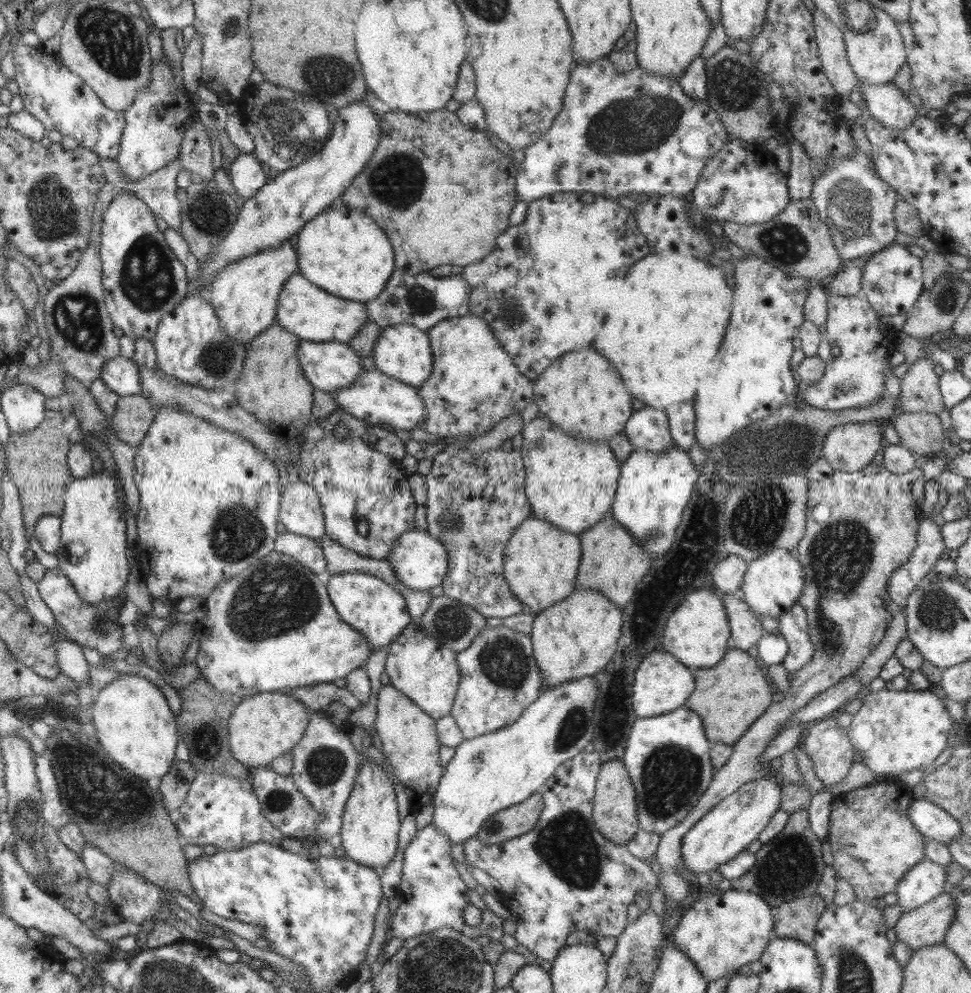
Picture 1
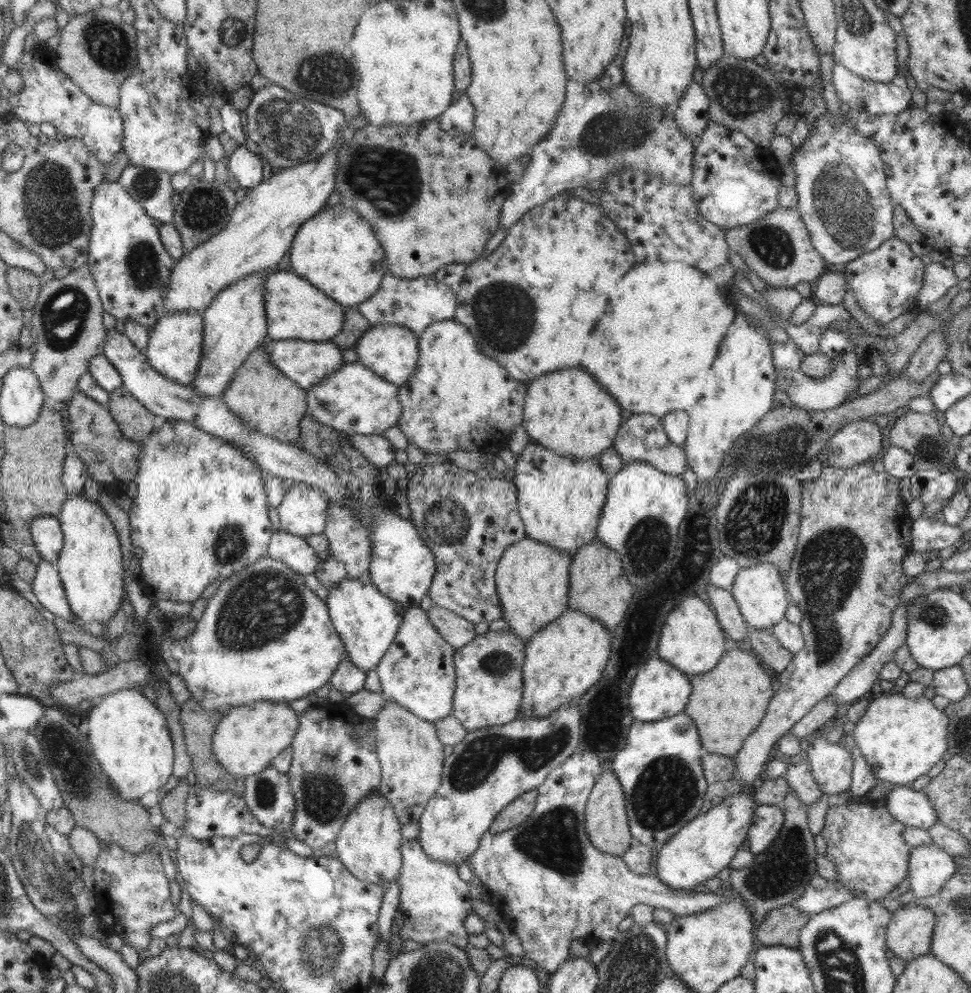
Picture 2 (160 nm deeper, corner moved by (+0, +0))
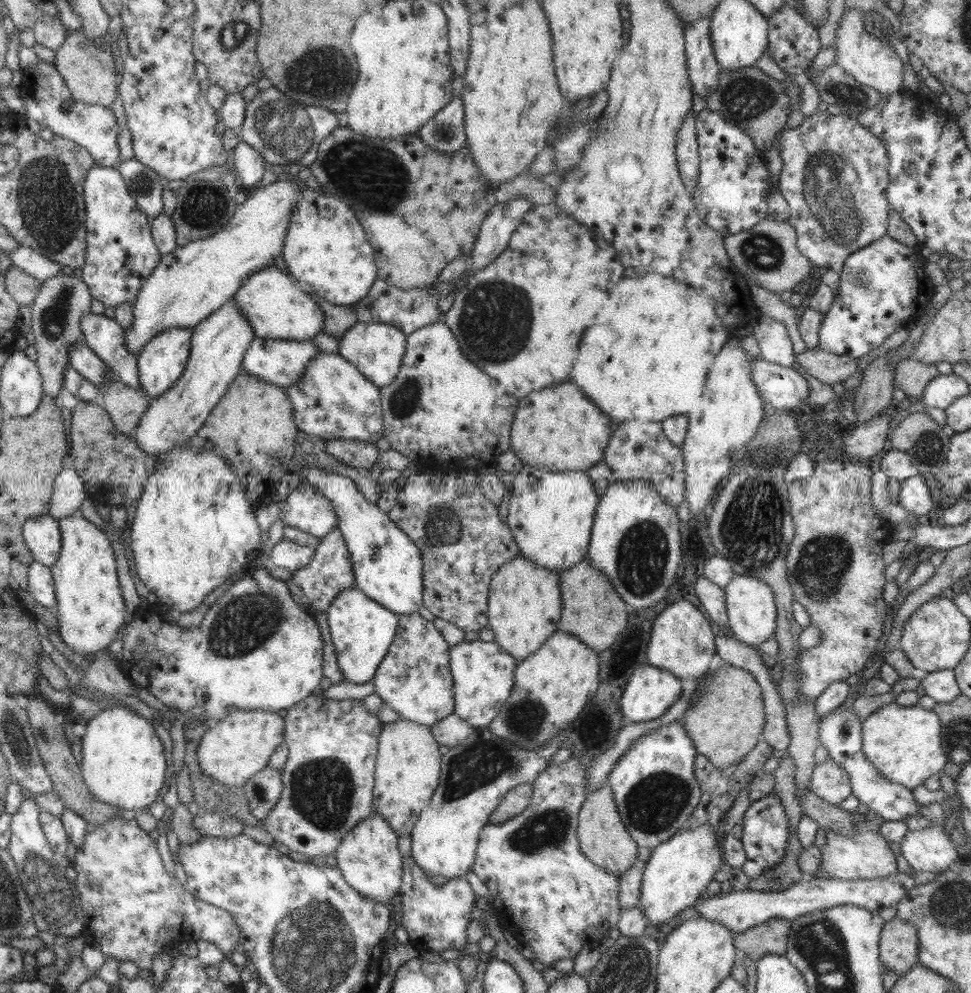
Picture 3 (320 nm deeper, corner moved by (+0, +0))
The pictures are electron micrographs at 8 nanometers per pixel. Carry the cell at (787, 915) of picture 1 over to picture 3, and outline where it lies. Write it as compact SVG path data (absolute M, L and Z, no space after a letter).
M774 918L745 932L734 933L734 947L754 961L763 955L783 956L788 948L790 924L787 919Z

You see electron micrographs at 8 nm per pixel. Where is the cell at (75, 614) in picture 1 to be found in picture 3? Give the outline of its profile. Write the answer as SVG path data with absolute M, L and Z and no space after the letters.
M32 561L28 567L27 581L26 591L30 600L46 606L49 610L56 607L51 567Z

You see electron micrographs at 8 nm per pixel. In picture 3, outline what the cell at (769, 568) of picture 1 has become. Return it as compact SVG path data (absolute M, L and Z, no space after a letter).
M748 576L732 577L725 586L725 599L729 626L734 639L758 649L758 646L773 636L776 630L776 603L770 586L757 578Z

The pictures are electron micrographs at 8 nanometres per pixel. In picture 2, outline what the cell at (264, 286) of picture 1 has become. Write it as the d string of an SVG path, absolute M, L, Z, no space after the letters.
M276 267L247 276L222 289L201 314L203 316L203 349L198 365L197 375L189 384L203 396L218 396L233 379L239 366L251 352L261 346L267 339L267 318L264 308L265 278Z

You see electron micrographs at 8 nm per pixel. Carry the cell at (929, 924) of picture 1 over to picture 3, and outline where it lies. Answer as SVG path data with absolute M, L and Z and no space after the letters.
M898 918L886 922L880 933L880 961L898 976L918 965L916 927Z

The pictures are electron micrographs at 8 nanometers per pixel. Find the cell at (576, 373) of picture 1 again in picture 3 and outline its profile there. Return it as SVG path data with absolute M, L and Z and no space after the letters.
M572 384L542 388L540 392L520 399L512 424L510 450L523 465L544 468L548 472L586 472L603 460L612 434L611 421Z

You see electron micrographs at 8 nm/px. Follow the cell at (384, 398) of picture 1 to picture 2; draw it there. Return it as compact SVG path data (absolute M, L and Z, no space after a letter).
M358 362L344 363L333 375L306 390L307 416L346 435L382 435L402 418L398 385L383 379Z

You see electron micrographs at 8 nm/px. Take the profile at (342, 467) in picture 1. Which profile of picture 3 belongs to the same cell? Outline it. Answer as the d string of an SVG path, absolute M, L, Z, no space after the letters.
M337 526L322 539L320 546L315 549L312 560L306 566L292 572L292 578L287 580L287 585L295 602L303 610L313 611L313 614L317 614L317 610L327 611L330 603L338 596L339 592L355 586L350 553L346 547L346 541L342 537L342 532Z

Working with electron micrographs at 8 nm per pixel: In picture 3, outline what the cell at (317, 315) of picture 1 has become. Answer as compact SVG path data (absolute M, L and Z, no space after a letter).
M278 263L250 275L232 299L254 329L256 337L274 340L312 340L313 336L323 330L324 311L315 300L312 300L310 294L306 294L306 288L300 282L295 282Z

